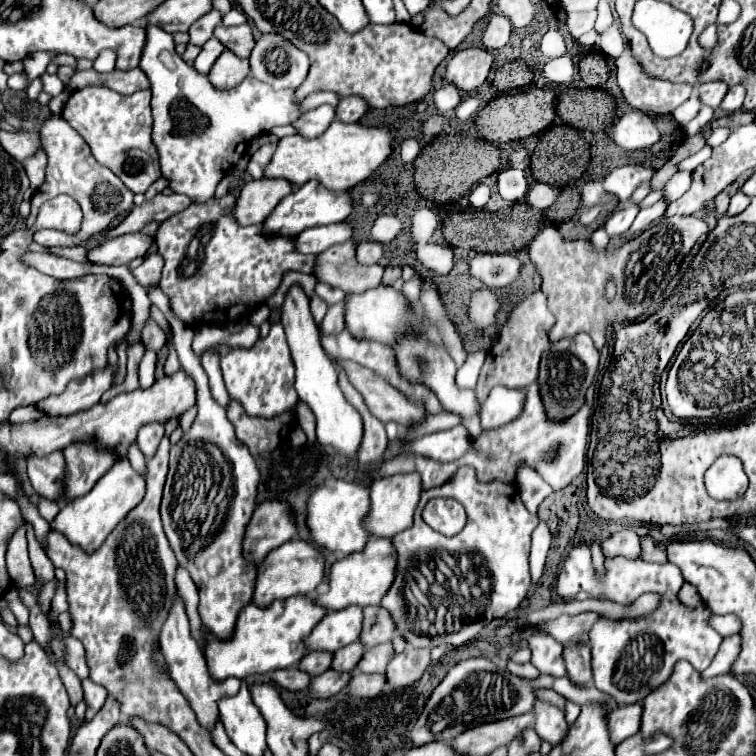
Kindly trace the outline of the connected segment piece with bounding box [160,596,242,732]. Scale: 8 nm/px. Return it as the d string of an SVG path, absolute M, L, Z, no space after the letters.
M174 596L168 618L166 618L166 622L164 622L162 630L160 630L160 648L162 648L162 654L164 654L164 658L168 662L170 678L176 682L180 692L186 696L190 708L196 714L198 724L204 726L208 732L212 732L212 728L220 720L218 700L238 694L242 682L238 678L226 678L224 682L212 682L212 678L208 678L208 668L204 666L202 648L198 646L198 642L190 634L190 622L188 622L188 616L186 616L184 600L180 596Z

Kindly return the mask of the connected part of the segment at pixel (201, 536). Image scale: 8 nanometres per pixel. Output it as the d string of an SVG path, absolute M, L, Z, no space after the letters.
M158 286L148 288L148 298L164 312L174 334L174 348L180 366L196 382L198 392L198 414L194 424L170 450L170 470L166 476L160 516L178 564L190 572L200 590L198 612L202 624L208 626L216 638L228 638L236 624L240 606L250 604L254 592L258 566L244 560L242 538L244 526L256 508L256 486L260 474L250 450L236 438L234 426L226 418L226 410L210 396L208 376L200 366L200 358L190 348L194 338L192 328L174 316L168 296Z

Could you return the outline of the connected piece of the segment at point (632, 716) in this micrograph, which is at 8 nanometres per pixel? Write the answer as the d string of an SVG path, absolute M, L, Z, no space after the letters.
M628 704L628 706L614 708L606 714L610 740L614 744L620 744L624 738L630 738L632 734L638 734L640 710L642 710L640 704Z

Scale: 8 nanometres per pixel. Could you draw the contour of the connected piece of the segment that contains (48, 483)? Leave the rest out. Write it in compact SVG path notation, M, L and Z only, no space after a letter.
M62 452L56 454L48 454L44 458L28 458L28 478L32 488L36 490L36 494L46 496L50 500L60 498L60 490L64 490L64 456Z

